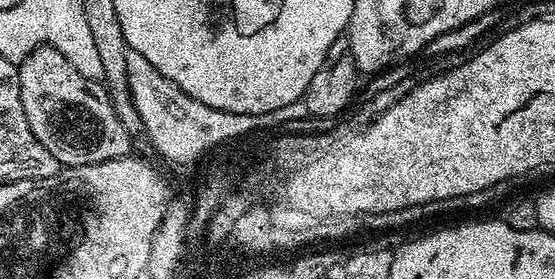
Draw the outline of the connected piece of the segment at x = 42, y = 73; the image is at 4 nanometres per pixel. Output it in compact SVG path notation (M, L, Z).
M37 46L26 59L20 60L17 72L27 125L31 125L31 133L43 141L43 149L61 167L91 165L130 154L131 136L123 129L108 91L98 80L83 77L59 49Z

